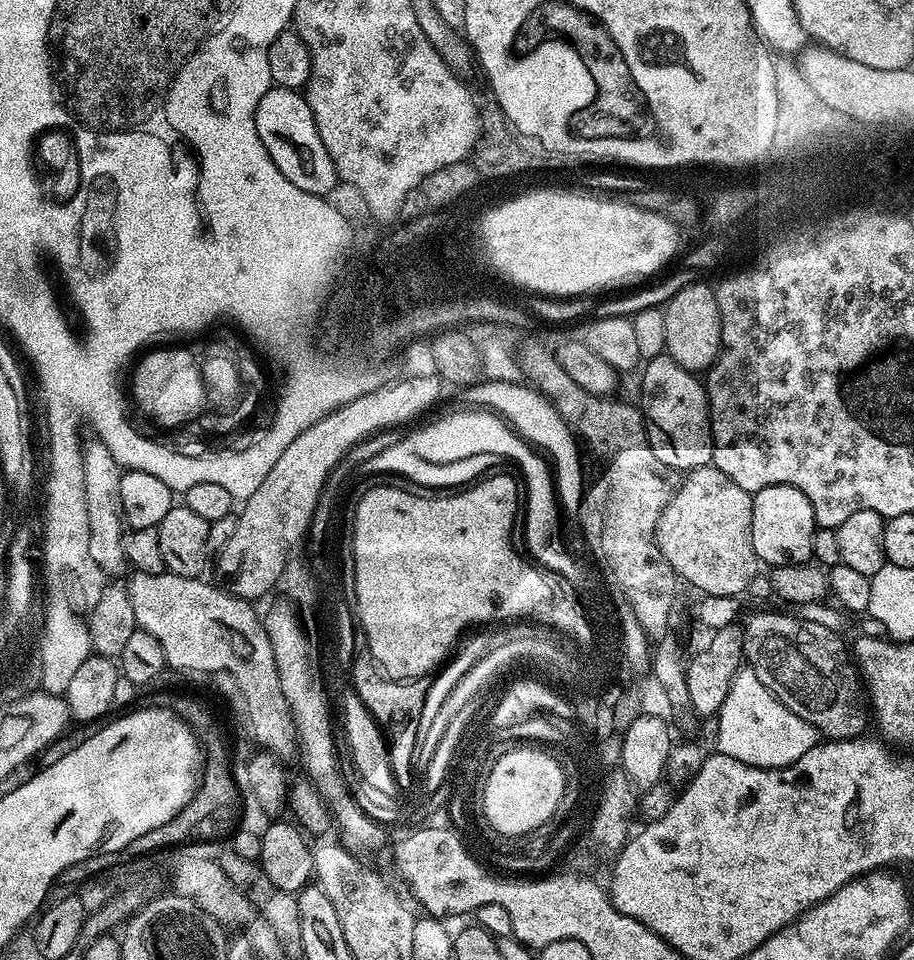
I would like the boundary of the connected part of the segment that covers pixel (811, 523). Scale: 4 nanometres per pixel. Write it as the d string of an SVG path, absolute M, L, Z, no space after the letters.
M766 486L752 497L752 537L756 557L765 565L807 564L812 560L812 543L817 530L814 510L794 486Z

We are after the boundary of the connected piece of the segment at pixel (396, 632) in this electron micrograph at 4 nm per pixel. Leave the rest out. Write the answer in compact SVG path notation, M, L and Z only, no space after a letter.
M492 474L487 478L481 479L479 482L473 483L471 486L465 487L463 490L457 491L455 494L437 494L436 497L431 500L430 498L414 498L414 494L406 494L406 490L398 490L397 488L389 488L387 486L381 486L369 490L365 496L359 497L355 501L354 505L355 520L353 522L353 542L352 542L352 552L353 552L353 566L356 573L356 602L354 607L355 615L358 617L359 627L362 629L364 627L364 636L368 639L368 644L366 644L367 651L372 653L373 661L378 665L381 673L387 679L390 680L403 680L405 676L416 676L416 672L424 672L428 669L428 664L433 664L435 660L440 662L440 655L444 653L444 648L453 648L453 645L458 640L456 631L459 629L459 625L466 622L467 616L475 615L480 616L480 620L484 620L484 616L508 616L508 612L524 612L524 608L532 608L532 604L536 604L536 600L540 600L540 596L544 596L544 591L546 590L546 585L540 585L540 576L534 575L532 568L527 568L521 559L516 560L516 556L512 556L512 548L508 548L508 537L514 533L514 529L518 524L518 516L516 520L516 484L518 488L518 480L512 476L498 476L500 474Z

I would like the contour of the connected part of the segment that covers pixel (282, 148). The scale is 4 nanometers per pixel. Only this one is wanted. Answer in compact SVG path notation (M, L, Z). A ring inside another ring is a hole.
M271 87L262 96L256 111L258 138L262 138L262 146L274 158L274 166L298 186L298 190L306 190L315 196L327 197L338 185L336 167L322 142L322 134L318 134L318 126L314 122L314 114L310 110L307 99L297 89Z

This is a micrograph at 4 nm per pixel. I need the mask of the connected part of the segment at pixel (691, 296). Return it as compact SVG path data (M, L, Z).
M697 282L678 290L664 308L666 352L686 370L700 374L712 367L720 354L720 315L713 285Z

